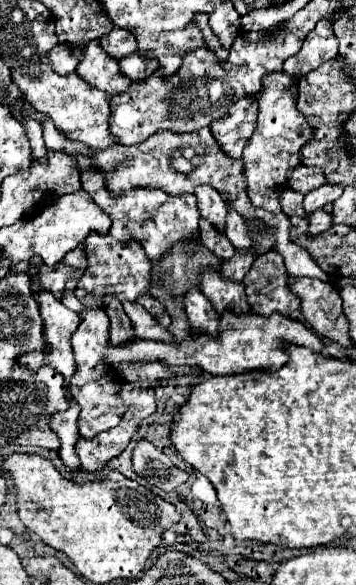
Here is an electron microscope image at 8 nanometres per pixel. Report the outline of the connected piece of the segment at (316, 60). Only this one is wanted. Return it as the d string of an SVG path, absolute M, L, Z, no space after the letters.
M320 20L308 33L302 43L302 49L284 61L284 73L290 77L304 77L312 69L320 67L324 61L338 55L338 39L334 37L332 21Z

